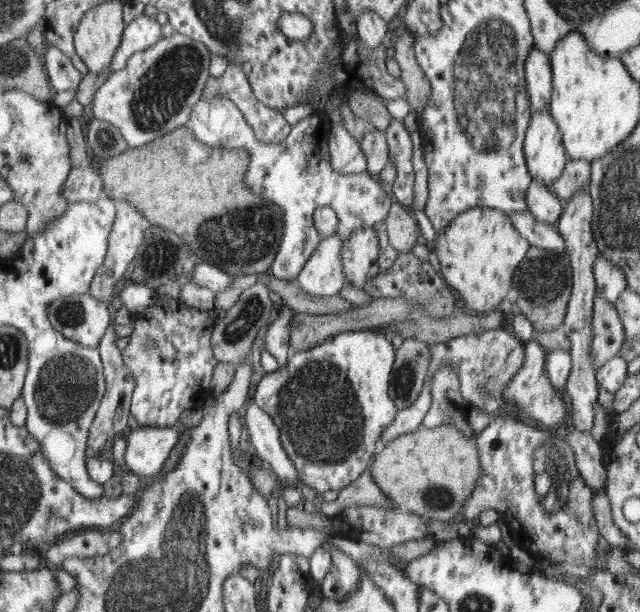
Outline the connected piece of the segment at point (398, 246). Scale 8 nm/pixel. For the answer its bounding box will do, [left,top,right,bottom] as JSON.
[383,202,421,253]

